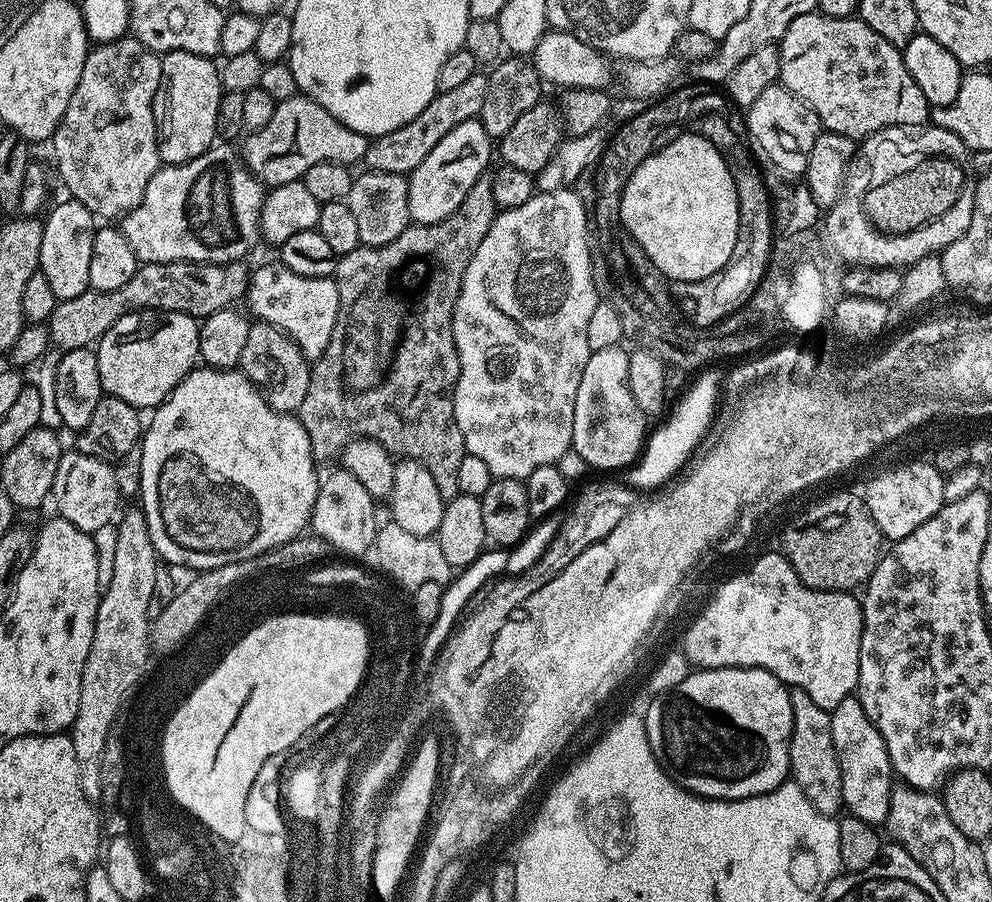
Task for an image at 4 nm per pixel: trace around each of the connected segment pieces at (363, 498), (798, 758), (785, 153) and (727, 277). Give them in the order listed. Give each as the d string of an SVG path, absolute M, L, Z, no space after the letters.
M343 470L332 472L328 477L320 480L320 489L314 502L314 510L310 521L310 528L321 540L325 540L329 549L345 552L348 556L360 556L364 551L371 549L376 543L377 501L354 478L354 474Z
M792 688L792 746L790 758L791 779L810 798L810 802L823 816L835 817L836 811L844 808L842 798L842 770L838 754L834 750L834 734L830 730L832 713L827 708L818 706L814 698L801 688Z
M777 82L766 86L766 90L762 90L762 94L758 94L758 98L754 98L754 106L750 106L746 110L746 116L748 116L748 132L752 135L753 142L764 151L765 158L774 167L781 168L786 175L803 177L808 170L810 150L814 150L814 142L818 142L822 131L818 114L814 114L814 110L810 106L806 106L806 102L802 102L802 98L798 98L790 90L786 90L783 84Z
M740 171L740 221L738 222L738 242L734 246L734 254L712 276L701 280L686 280L671 285L673 297L680 299L682 307L688 311L688 320L704 330L712 330L719 326L728 316L739 313L749 307L752 297L758 290L768 264L774 255L772 236L774 237L773 201L764 193L761 174Z

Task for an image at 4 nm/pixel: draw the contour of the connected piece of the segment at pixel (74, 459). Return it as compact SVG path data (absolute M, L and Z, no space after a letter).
M75 450L65 451L61 455L58 474L54 474L51 499L56 500L59 519L89 534L113 523L118 516L116 507L122 503L113 465L107 460L99 460Z

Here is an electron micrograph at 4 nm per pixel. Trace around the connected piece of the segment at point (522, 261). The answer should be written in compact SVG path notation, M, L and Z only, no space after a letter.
M566 187L553 192L537 191L526 202L522 202L522 206L497 211L496 220L490 226L486 238L482 240L482 246L478 246L478 250L474 252L474 258L470 260L470 266L466 268L458 294L458 302L454 306L452 333L460 362L458 382L452 395L454 418L458 430L462 430L465 453L474 458L482 458L482 462L486 462L486 466L490 466L493 477L502 480L527 481L528 476L534 474L534 470L538 470L538 466L556 464L562 458L562 454L566 454L572 446L574 402L578 398L578 386L582 386L582 370L586 370L586 362L593 353L590 350L588 331L598 303L594 277L591 274L594 253L592 253L591 246L588 245L590 212L587 207L584 209L583 198L572 191L576 190Z

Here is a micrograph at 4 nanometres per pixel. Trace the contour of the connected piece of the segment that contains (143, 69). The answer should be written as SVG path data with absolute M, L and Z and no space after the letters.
M123 38L112 43L105 43L103 46L93 47L89 51L85 65L82 67L82 76L78 79L78 86L74 89L73 97L70 98L70 104L66 107L65 116L61 118L60 125L57 126L57 130L50 141L52 152L56 155L56 168L60 171L60 180L68 187L67 195L73 200L82 202L82 206L86 206L86 210L90 210L93 216L101 221L112 222L117 218L123 218L127 212L138 207L146 194L150 178L154 178L154 174L162 166L160 141L156 135L156 115L152 109L152 99L155 98L157 92L161 91L164 78L160 62L161 57L159 55L152 52L142 41L135 38Z

